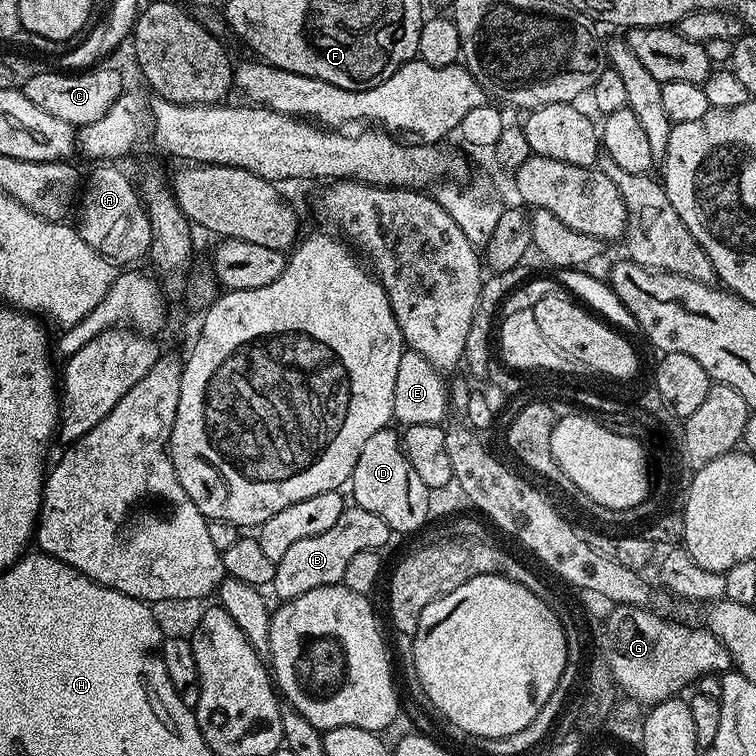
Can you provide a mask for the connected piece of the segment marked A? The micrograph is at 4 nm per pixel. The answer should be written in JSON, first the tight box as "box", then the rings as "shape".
{"box":[77,164,151,266],"shape":[[[100,164],[93,168],[96,169],[85,177],[80,192],[77,231],[105,261],[118,266],[133,265],[130,263],[149,255],[151,246],[151,226],[141,195],[117,165]]]}

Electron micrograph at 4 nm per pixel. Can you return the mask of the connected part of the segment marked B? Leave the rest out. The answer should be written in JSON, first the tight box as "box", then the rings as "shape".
{"box":[271,506,394,602],"shape":[[[346,506],[342,510],[342,518],[325,530],[323,534],[314,534],[314,538],[302,538],[302,542],[294,542],[286,554],[276,561],[276,573],[272,579],[271,591],[276,591],[277,601],[283,602],[298,598],[298,594],[306,594],[306,590],[318,590],[318,586],[330,586],[343,581],[346,566],[354,554],[362,550],[384,550],[388,539],[394,533],[378,514],[370,514],[370,510],[362,510],[355,506]]]}

